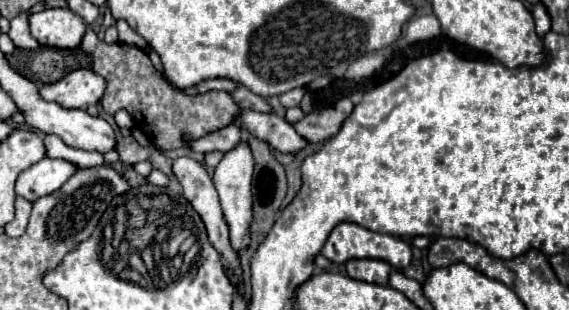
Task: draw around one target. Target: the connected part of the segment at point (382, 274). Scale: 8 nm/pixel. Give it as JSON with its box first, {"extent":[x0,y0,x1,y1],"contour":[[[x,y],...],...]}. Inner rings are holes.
{"extent":[346,259,392,285],"contour":[[[352,259],[352,261],[346,263],[346,271],[352,279],[360,279],[360,281],[366,281],[366,283],[376,283],[376,285],[386,285],[392,269],[384,261]]]}

